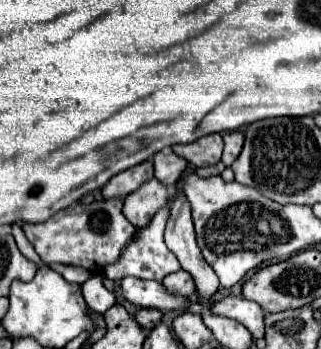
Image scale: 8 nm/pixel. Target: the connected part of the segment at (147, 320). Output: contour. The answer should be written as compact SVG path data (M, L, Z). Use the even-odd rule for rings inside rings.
M140 309L140 311L136 313L136 321L138 321L146 331L150 331L150 329L154 329L158 323L162 323L162 313L160 313L158 309Z

